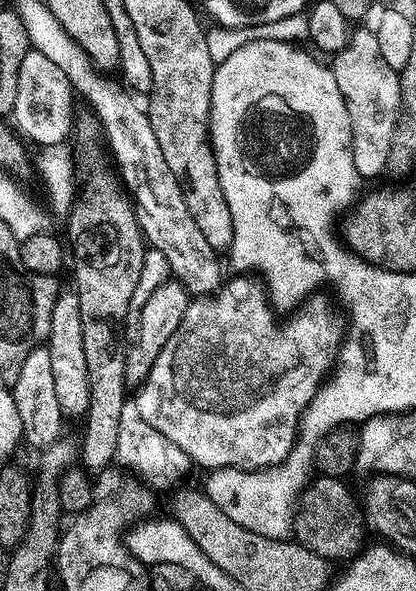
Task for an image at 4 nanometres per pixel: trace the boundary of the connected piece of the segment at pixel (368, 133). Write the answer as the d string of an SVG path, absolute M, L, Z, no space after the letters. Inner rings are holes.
M353 30L348 44L331 56L330 66L334 73L334 81L338 81L338 89L346 101L346 113L350 113L350 129L352 130L352 152L354 153L354 169L358 169L361 180L376 179L386 172L386 156L390 153L390 140L394 134L394 121L400 108L400 73L390 69L390 64L382 58L378 37L375 30Z

